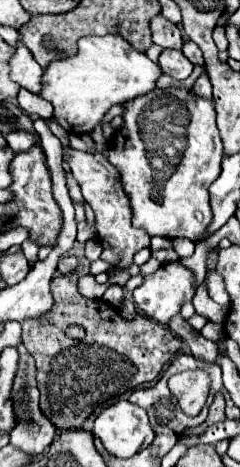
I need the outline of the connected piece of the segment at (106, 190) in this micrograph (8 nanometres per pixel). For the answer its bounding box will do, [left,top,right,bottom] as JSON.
[63,150,149,268]

